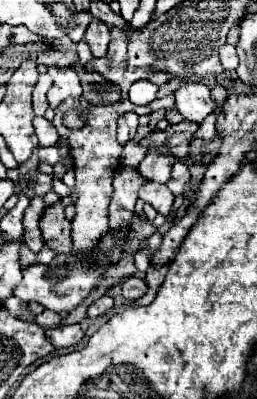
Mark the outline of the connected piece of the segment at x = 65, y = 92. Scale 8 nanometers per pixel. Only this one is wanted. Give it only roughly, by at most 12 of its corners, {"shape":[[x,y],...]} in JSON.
{"shape":[[48,68],[54,82],[48,102],[56,110],[78,100],[82,86],[74,68]]}

